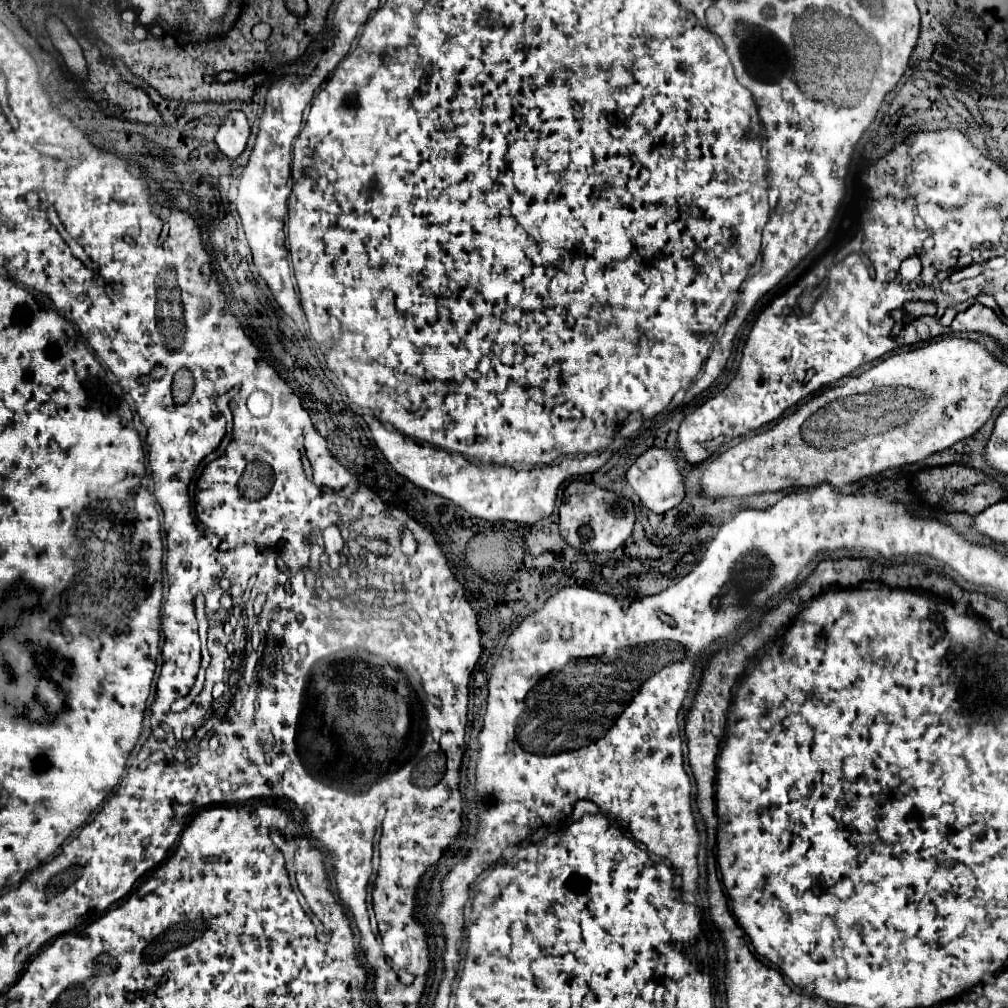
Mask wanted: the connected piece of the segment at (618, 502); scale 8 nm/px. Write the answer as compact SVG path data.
M575 480L563 492L559 506L559 532L561 538L579 552L615 552L633 530L635 510L631 500L617 496L593 482Z

